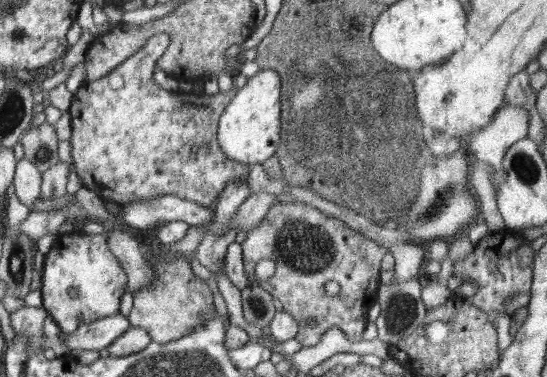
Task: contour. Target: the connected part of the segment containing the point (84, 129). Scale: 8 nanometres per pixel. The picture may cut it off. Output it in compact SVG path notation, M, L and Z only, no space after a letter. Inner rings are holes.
M168 33L153 35L122 65L96 81L83 81L73 95L71 106L68 108L72 117L72 133L69 140L72 146L72 165L83 188L94 191L104 202L126 206L135 202L152 202L163 198L164 195L177 195L180 199L187 199L210 208L217 197L226 190L228 183L248 179L251 165L240 164L228 158L218 143L220 118L239 90L232 87L227 93L218 92L214 97L206 97L206 123L194 123L192 127L190 117L194 117L192 113L196 113L196 107L174 105L174 93L164 91L158 85L148 85L154 83L154 65L158 57L168 50L170 37ZM210 139L214 139L214 151L198 151L194 157L192 145L198 141L206 143Z

